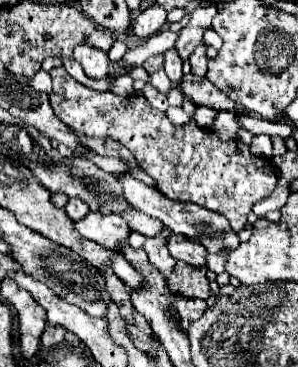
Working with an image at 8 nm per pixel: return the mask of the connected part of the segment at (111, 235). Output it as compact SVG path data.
M90 212L86 218L76 222L76 230L94 242L100 242L108 250L118 250L120 244L124 244L130 236L130 226L120 214L106 214Z

